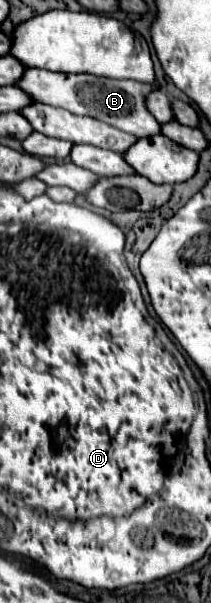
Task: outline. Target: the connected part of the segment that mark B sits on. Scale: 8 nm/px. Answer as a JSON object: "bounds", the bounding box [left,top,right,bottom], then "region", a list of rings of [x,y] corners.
{"bounds":[16,68,162,138],"region":[[[28,68],[16,86],[24,88],[24,92],[30,92],[30,96],[36,102],[50,104],[50,106],[62,106],[80,116],[92,116],[118,130],[134,134],[138,138],[162,134],[160,122],[154,120],[154,116],[150,116],[146,108],[148,94],[160,90],[158,80],[154,84],[142,84],[134,80],[98,78],[92,74],[60,74],[60,72],[40,70],[40,68]]]}

